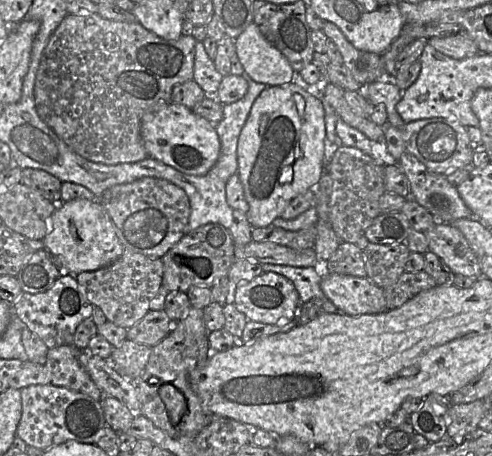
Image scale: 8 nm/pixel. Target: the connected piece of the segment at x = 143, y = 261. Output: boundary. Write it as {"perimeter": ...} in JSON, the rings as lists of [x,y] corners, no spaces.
{"perimeter":[[[125,249],[123,254],[110,265],[73,276],[84,289],[89,302],[103,311],[107,321],[128,329],[150,310],[150,303],[162,285],[163,272],[161,259],[150,258]]]}

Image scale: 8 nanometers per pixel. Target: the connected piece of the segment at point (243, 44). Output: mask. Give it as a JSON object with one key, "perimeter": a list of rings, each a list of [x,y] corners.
{"perimeter":[[[253,22],[235,40],[236,55],[245,74],[267,86],[294,82],[297,73],[286,57],[271,44]]]}

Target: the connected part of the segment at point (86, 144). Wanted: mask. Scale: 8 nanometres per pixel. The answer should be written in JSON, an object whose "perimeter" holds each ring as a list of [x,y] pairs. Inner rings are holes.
{"perimeter":[[[98,13],[90,15],[68,14],[54,33],[43,51],[36,73],[34,97],[35,107],[41,119],[60,137],[75,153],[83,158],[107,165],[133,163],[149,157],[140,134],[142,116],[157,104],[170,102],[174,86],[193,80],[195,46],[197,40],[193,36],[181,36],[175,41],[165,40],[144,28],[139,22],[119,22],[101,17]]]}

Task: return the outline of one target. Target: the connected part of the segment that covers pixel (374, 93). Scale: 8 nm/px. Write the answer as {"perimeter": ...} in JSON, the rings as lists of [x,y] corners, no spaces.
{"perimeter":[[[381,77],[379,80],[362,85],[358,90],[373,105],[383,104],[387,110],[388,123],[399,130],[404,128],[405,122],[396,110],[404,90],[397,87],[393,81]]]}

